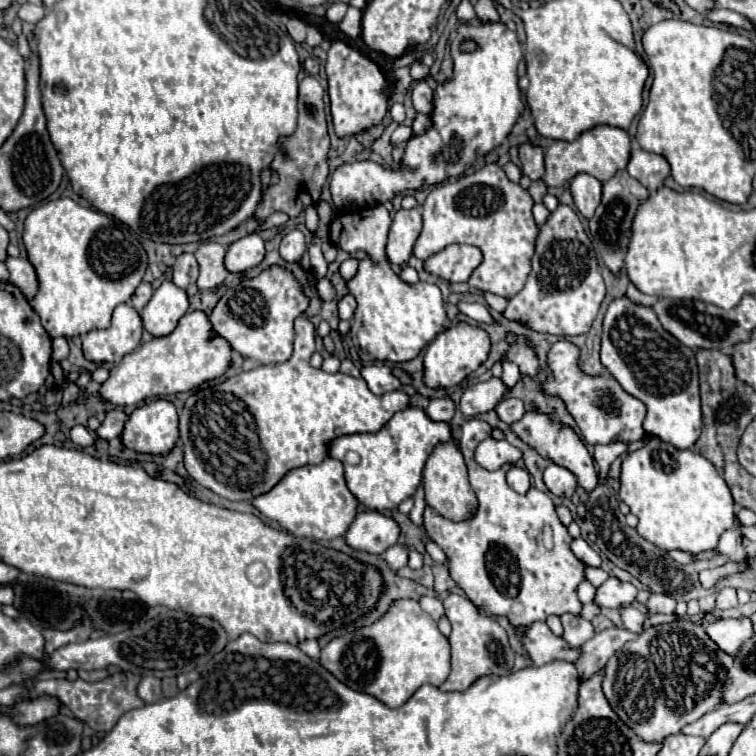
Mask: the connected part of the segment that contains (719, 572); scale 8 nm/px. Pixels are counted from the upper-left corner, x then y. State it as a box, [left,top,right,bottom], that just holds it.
[700,560,748,588]

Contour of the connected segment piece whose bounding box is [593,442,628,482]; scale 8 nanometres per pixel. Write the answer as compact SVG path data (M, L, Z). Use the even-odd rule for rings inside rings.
M611 442L606 445L596 445L594 448L593 458L600 469L598 481L602 482L606 472L608 472L612 462L628 450L628 445L623 442Z

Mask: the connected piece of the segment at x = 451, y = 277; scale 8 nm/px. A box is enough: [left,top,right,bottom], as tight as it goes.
[424,244,482,284]

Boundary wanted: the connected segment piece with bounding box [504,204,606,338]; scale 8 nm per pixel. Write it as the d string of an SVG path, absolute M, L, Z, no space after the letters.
M560 204L548 222L540 226L532 272L522 292L508 300L504 316L522 320L538 332L556 334L562 338L580 336L590 330L604 294L606 288L598 272L598 260L592 242L586 236L576 212L566 204Z

